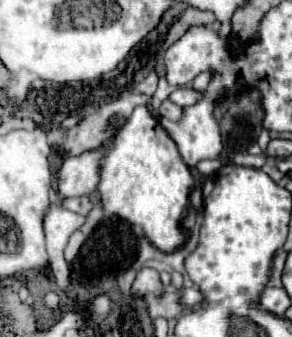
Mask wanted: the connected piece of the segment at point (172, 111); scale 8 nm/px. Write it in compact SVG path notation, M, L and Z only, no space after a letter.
M163 100L161 108L159 108L159 114L165 116L165 118L169 118L169 120L179 120L181 118L181 108L177 104L169 102L169 100Z

